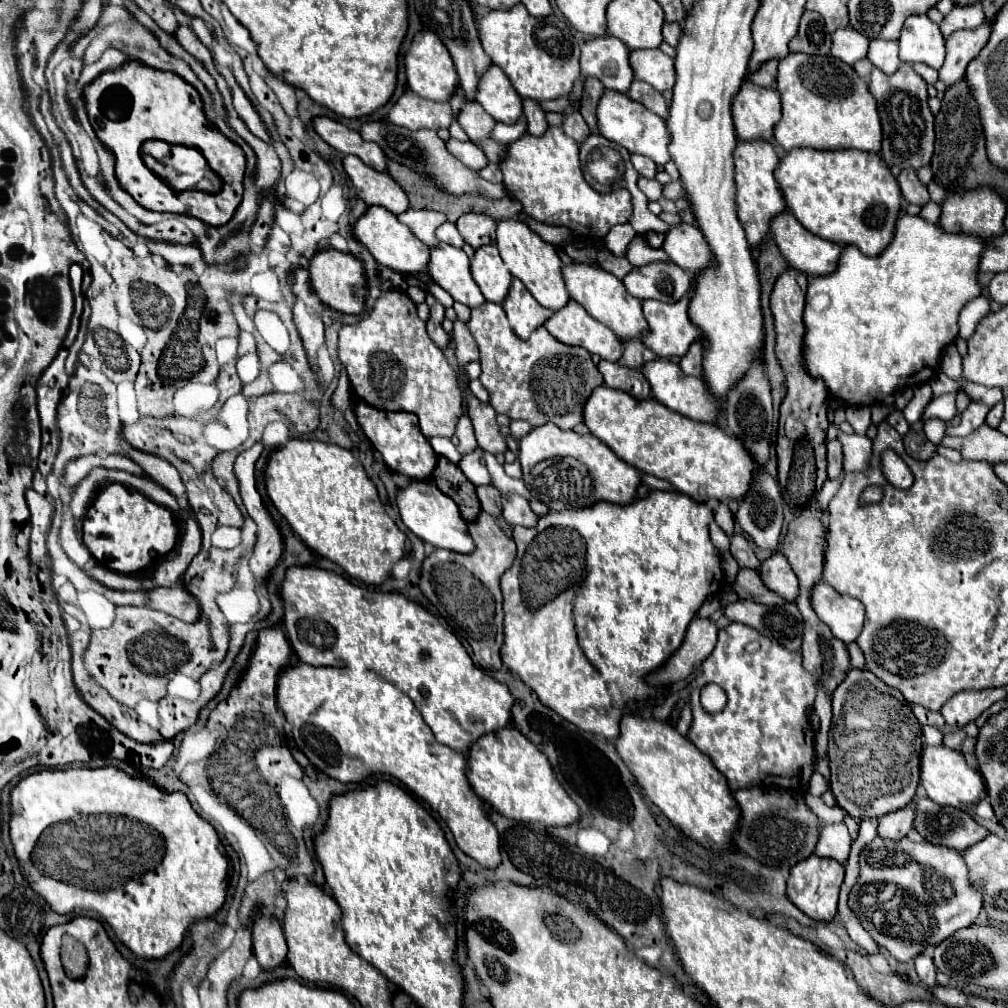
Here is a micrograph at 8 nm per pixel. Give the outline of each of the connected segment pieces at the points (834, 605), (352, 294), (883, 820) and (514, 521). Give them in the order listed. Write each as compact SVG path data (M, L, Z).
M821 580L819 586L815 586L811 602L819 618L831 628L837 638L841 638L845 644L857 640L865 620L863 604L857 598L839 594L835 588Z
M333 248L321 250L313 256L309 272L311 272L311 288L325 306L345 314L361 312L365 304L365 296L367 296L367 280L365 280L365 268L359 258L351 256L349 252L339 252Z
M915 800L909 802L905 808L899 808L891 814L879 818L879 836L881 838L903 838L913 828L915 820Z
M503 494L501 496L503 502L503 518L511 524L511 526L535 526L539 516L531 510L529 502L519 496L519 494Z

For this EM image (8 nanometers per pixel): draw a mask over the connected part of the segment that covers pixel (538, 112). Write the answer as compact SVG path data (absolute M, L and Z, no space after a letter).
M523 100L523 112L527 116L527 132L535 134L535 136L543 136L547 130L547 122L545 122L545 110L539 108L537 102L527 102Z

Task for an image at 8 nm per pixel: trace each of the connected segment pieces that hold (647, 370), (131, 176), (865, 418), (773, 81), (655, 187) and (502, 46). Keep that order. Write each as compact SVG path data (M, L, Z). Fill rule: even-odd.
M655 360L655 362L649 362L645 364L643 368L643 374L645 378L651 382L651 388L653 388L653 398L659 400L661 404L665 404L667 408L691 418L691 420L697 420L697 422L717 422L717 402L715 398L711 398L711 394L707 392L707 386L701 378L693 378L693 376L685 376L681 366L671 362L671 360Z
M131 60L113 72L103 72L97 76L85 88L85 104L93 130L107 146L111 146L115 154L115 172L121 186L135 198L137 204L147 210L185 214L201 220L207 226L223 226L233 218L243 200L243 176L247 166L245 152L205 118L199 92L181 76L167 74ZM145 140L185 142L187 146L201 150L201 154L209 158L209 164L217 168L215 172L223 180L223 190L219 194L203 194L193 190L173 194L173 190L163 186L163 182L159 182L159 178L155 178L155 174L151 174L151 170L147 170L143 164L139 148Z
M849 406L845 410L847 414L847 422L853 426L853 430L857 434L865 434L869 424L871 424L871 410L869 406Z
M779 60L765 62L755 74L751 74L753 82L763 88L777 88L777 64L779 64Z
M639 178L639 188L641 192L649 198L649 200L659 200L663 194L663 186L657 180L649 180L649 178Z
M523 4L511 10L491 10L479 20L479 36L491 62L507 74L521 98L557 100L569 94L579 78L585 82L579 66L579 40L557 16L535 18Z

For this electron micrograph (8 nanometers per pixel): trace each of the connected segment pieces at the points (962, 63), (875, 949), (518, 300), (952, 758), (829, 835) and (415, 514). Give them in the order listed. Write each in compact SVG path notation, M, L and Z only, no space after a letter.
M983 22L979 28L973 30L957 30L947 40L947 58L943 66L939 68L939 80L943 80L947 86L955 84L959 78L965 76L967 64L981 52L981 48L987 44L991 34L991 24Z
M845 900L843 904L839 904L839 916L841 916L843 924L847 926L847 932L849 932L849 936L851 936L853 942L857 942L869 956L881 954L881 948L875 944L875 940L861 928L859 920L853 918L853 914L851 914L851 910L849 910L849 906L847 906L847 900Z
M517 278L513 280L511 290L501 306L509 318L513 332L521 340L527 340L533 330L543 326L545 320L549 320L553 316L551 310L539 306L539 302L535 302L535 298L531 298L531 292Z
M925 746L921 754L921 786L925 788L927 796L933 798L937 804L943 806L957 806L963 808L969 802L979 802L987 798L983 776L977 768L971 768L959 750L949 746Z
M827 824L821 828L815 854L825 856L825 858L833 858L843 864L849 856L851 842L853 840L851 840L845 824Z
M413 480L407 488L399 490L397 506L401 512L403 524L421 540L433 544L435 548L445 548L459 554L469 554L475 550L475 542L467 530L467 522L461 520L457 504L445 496L433 482L429 480Z

